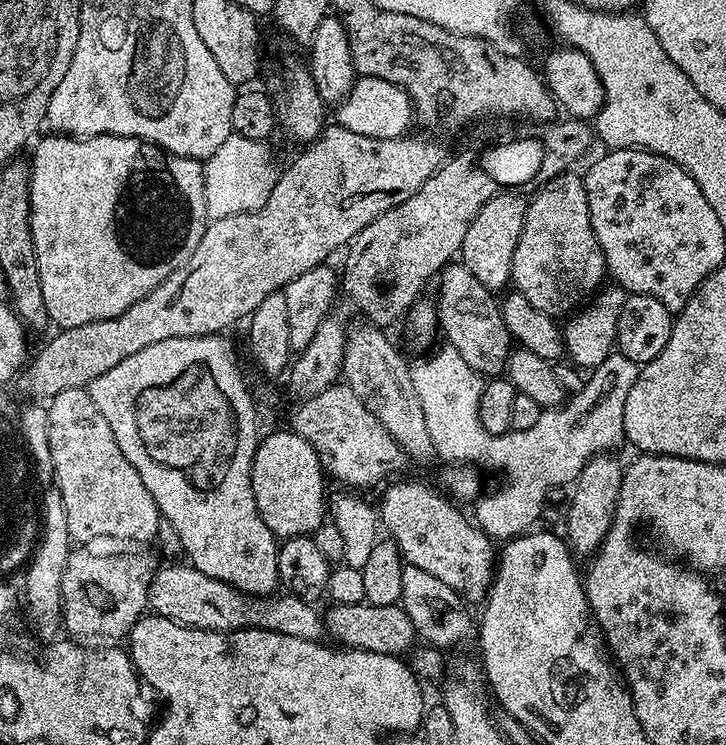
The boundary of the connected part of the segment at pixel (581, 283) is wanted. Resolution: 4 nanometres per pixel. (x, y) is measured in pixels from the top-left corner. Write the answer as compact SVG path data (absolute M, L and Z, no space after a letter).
M569 170L543 181L542 187L536 197L528 200L522 238L518 238L518 250L514 250L511 283L534 310L553 318L567 317L605 283L604 255L590 226L583 175Z

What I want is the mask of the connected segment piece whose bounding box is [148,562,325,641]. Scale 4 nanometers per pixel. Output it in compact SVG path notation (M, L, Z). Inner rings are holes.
M172 562L166 567L157 567L148 587L148 608L155 615L170 618L176 624L184 624L188 628L204 628L208 632L239 632L242 628L265 628L268 632L285 632L287 636L303 640L319 641L325 635L321 613L315 612L313 605L307 600L291 594L269 594L263 598L249 596L239 592L232 584L218 582L218 578L210 578L210 574L202 574L202 570L189 566L184 562Z

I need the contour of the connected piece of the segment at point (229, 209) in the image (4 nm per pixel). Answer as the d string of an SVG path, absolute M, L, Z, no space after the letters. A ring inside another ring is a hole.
M232 135L214 150L212 157L203 161L204 201L211 219L226 218L239 212L253 212L266 206L266 198L274 190L278 179L278 167L272 161L269 145L262 140L251 140Z

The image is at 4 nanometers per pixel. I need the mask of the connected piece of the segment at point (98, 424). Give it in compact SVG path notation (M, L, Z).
M87 388L62 390L62 394L51 397L47 409L54 488L61 494L71 539L78 542L96 540L99 536L113 536L116 540L155 541L161 517L158 506L150 490L146 490L146 482L142 482L138 470L134 470L134 466L126 462L126 454L118 450L114 430L110 430L110 422L106 422L102 414L98 414L98 406L94 406Z

